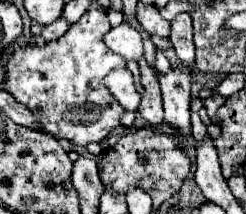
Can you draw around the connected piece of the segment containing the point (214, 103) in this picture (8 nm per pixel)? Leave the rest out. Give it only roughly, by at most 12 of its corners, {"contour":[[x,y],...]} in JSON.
{"contour":[[221,94],[203,100],[207,116],[217,122],[217,110],[225,104]]}

